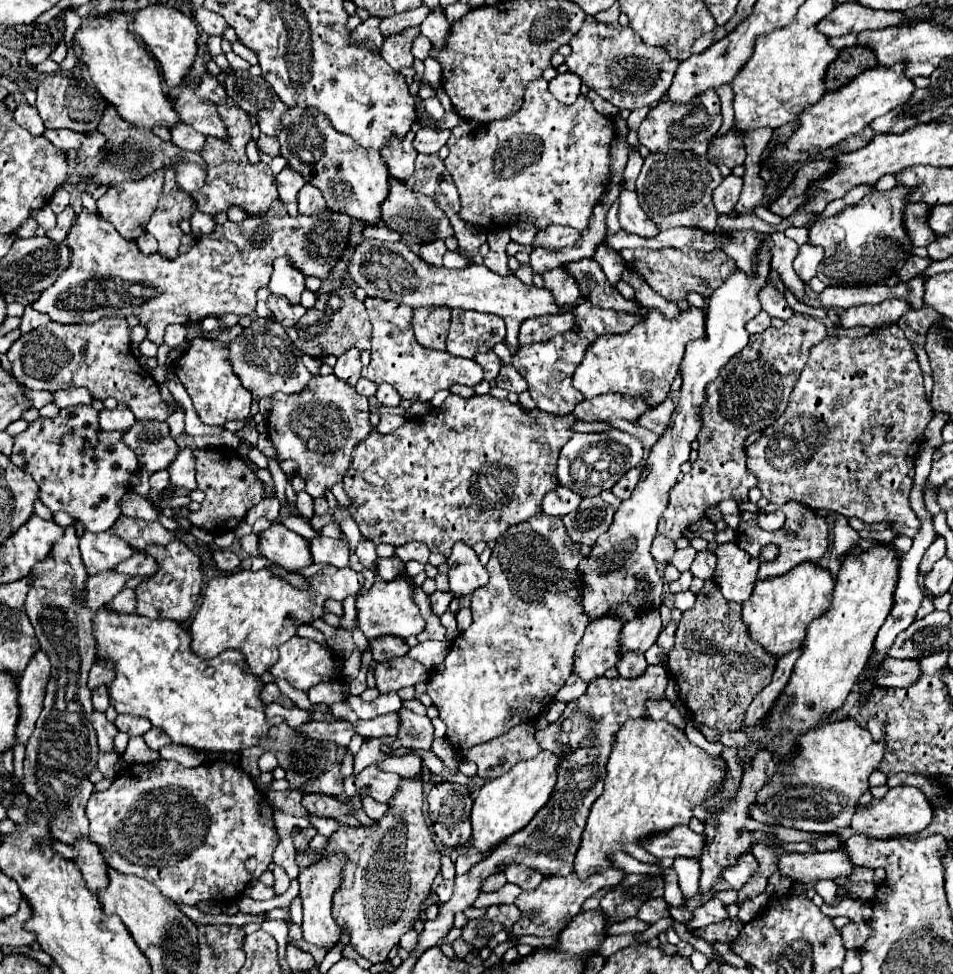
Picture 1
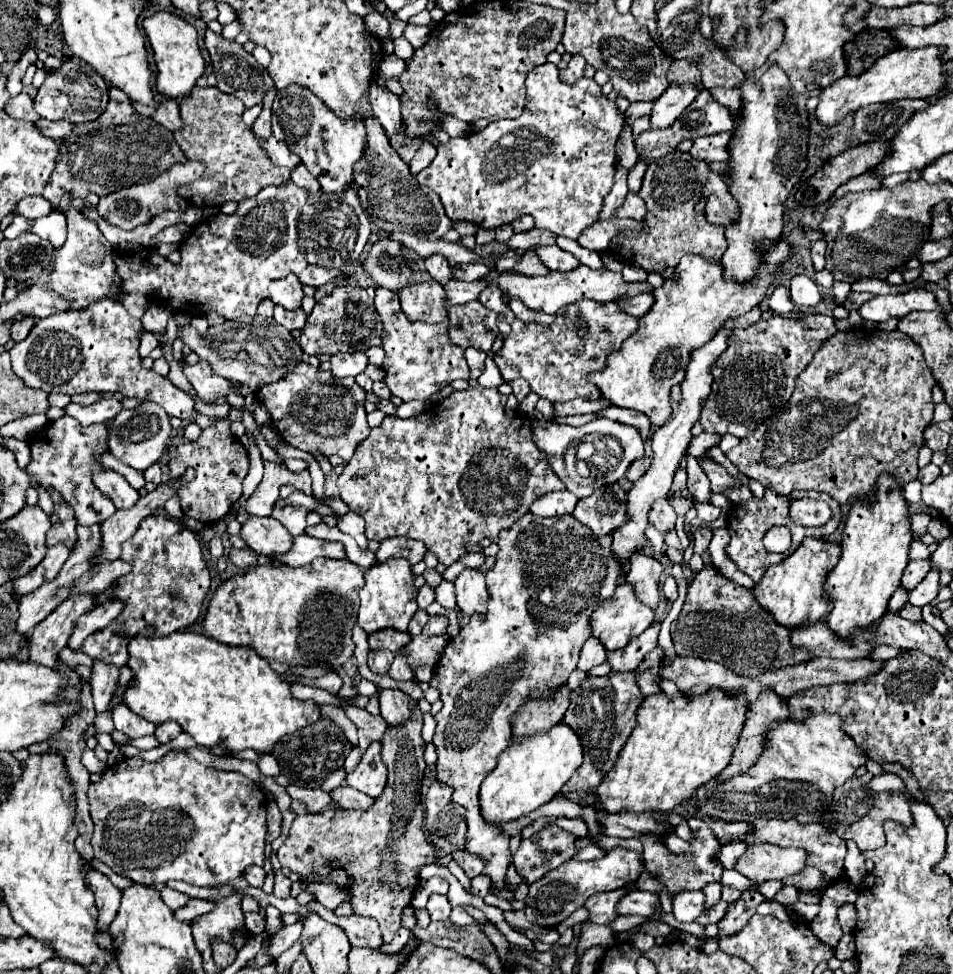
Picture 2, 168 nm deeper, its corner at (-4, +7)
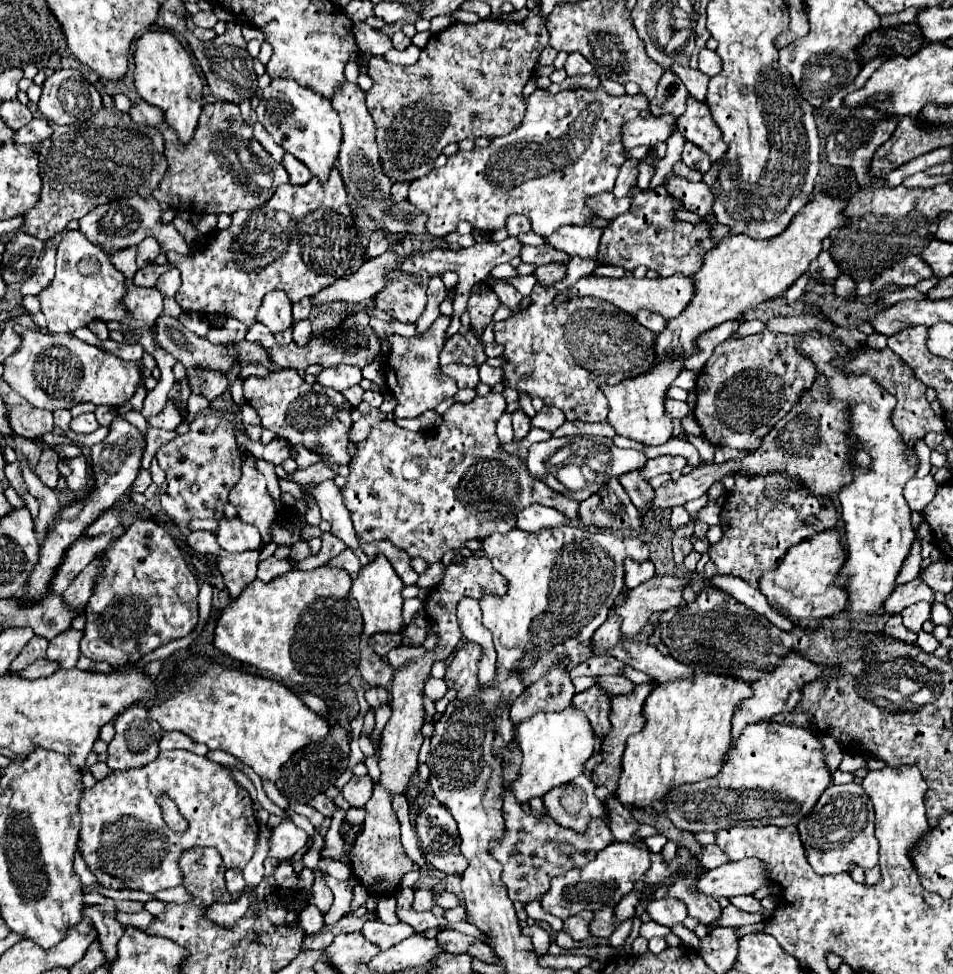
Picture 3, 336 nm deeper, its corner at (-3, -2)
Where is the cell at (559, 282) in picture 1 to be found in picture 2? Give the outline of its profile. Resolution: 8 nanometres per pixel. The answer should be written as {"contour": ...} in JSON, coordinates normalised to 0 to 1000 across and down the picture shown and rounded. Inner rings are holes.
{"contour":[[[569,253],[562,257],[567,267],[579,277],[579,279],[598,279],[609,273],[609,267],[602,265],[598,259],[592,259],[586,253]]]}

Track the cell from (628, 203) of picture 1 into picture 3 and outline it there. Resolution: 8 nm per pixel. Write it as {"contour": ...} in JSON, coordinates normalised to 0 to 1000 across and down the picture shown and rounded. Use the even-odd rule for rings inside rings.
{"contour":[[[626,198],[626,200],[620,200],[614,204],[614,210],[624,219],[629,221],[631,225],[645,225],[650,221],[654,221],[660,213],[662,213],[662,204],[660,202],[654,202],[654,204],[647,204],[643,198]]]}

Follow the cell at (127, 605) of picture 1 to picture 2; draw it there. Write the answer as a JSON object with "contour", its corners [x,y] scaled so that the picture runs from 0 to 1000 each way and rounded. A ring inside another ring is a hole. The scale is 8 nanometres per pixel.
{"contour":[[[115,614],[109,620],[103,620],[99,626],[94,626],[92,630],[88,630],[82,639],[80,645],[71,657],[71,665],[76,667],[84,667],[86,659],[92,655],[92,651],[99,651],[107,645],[111,645],[124,630],[128,630],[132,618],[126,614]]]}

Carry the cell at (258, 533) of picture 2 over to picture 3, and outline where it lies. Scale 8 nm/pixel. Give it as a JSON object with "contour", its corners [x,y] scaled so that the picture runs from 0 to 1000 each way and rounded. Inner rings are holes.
{"contour":[[[251,531],[230,533],[228,545],[224,545],[228,551],[228,557],[232,564],[242,566],[242,568],[253,568],[253,566],[265,566],[274,562],[274,549],[270,541],[255,537]]]}

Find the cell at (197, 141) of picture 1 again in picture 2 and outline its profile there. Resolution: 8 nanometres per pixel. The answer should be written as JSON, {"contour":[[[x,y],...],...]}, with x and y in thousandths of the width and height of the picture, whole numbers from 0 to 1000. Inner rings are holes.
{"contour":[[[174,103],[168,107],[168,111],[164,111],[164,115],[159,117],[159,121],[170,127],[172,131],[176,131],[178,136],[191,133],[193,125],[189,123],[189,109],[185,103]]]}

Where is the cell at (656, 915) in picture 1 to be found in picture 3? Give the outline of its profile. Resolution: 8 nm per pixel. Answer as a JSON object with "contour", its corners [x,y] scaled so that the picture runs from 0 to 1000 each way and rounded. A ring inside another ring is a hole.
{"contour":[[[635,931],[631,935],[624,935],[624,941],[620,944],[620,960],[629,962],[629,964],[637,964],[643,958],[643,950],[645,950],[645,941],[643,941],[643,933]]]}

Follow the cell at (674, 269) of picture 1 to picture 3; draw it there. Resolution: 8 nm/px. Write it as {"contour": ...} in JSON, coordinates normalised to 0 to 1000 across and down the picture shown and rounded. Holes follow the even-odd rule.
{"contour":[[[692,190],[687,194],[671,196],[662,202],[662,215],[654,219],[652,223],[643,225],[631,241],[629,270],[635,272],[647,272],[656,278],[666,278],[666,274],[677,272],[683,278],[692,280],[694,284],[702,284],[708,280],[727,282],[738,272],[738,262],[746,258],[752,247],[744,243],[742,231],[725,231],[725,229],[708,229],[706,217],[715,215],[715,208],[710,204],[704,204],[700,200],[698,192]]]}

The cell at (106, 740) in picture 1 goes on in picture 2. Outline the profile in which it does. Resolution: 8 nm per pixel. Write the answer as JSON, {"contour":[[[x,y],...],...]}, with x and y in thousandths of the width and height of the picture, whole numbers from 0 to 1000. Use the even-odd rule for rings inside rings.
{"contour":[[[99,680],[99,692],[94,696],[94,702],[97,702],[101,733],[115,729],[115,719],[118,719],[120,706],[122,706],[124,692],[126,692],[126,688],[122,684],[109,684],[109,680]]]}

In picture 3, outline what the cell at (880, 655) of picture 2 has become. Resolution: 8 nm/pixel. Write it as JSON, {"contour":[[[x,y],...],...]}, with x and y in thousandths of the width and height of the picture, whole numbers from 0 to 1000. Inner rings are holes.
{"contour":[[[828,668],[809,691],[805,691],[799,697],[790,699],[790,714],[786,718],[778,720],[775,726],[771,728],[771,734],[769,734],[769,759],[773,759],[775,751],[780,751],[780,746],[784,746],[786,742],[805,740],[807,736],[811,736],[813,732],[820,732],[820,730],[832,730],[834,724],[841,718],[843,701],[853,699],[853,697],[857,697],[861,693],[868,693],[868,689],[864,689],[859,683],[843,677],[838,670]]]}

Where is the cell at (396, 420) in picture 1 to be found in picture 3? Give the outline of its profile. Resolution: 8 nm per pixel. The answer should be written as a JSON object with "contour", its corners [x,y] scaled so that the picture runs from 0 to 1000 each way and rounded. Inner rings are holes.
{"contour":[[[377,430],[377,432],[373,432],[373,434],[368,436],[366,451],[368,451],[370,455],[377,455],[377,453],[381,453],[381,451],[387,447],[387,443],[389,443],[389,438],[387,438],[385,430]]]}

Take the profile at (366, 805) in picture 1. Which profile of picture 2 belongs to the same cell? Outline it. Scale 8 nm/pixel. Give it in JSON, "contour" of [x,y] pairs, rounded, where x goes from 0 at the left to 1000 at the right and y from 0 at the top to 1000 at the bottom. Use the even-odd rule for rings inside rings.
{"contour":[[[355,807],[346,813],[346,817],[350,823],[355,823],[359,830],[365,832],[388,832],[395,823],[395,819],[380,815],[378,811],[369,811],[367,807]]]}

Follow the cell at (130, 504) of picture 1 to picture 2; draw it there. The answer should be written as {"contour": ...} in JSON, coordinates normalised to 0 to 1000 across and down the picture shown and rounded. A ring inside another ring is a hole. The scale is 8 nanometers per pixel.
{"contour":[[[113,483],[113,487],[101,487],[101,499],[122,515],[122,522],[139,522],[147,511],[145,503],[141,503],[132,491],[120,483]]]}

